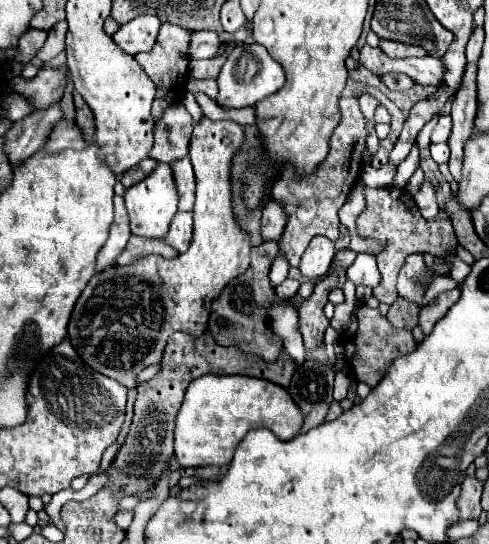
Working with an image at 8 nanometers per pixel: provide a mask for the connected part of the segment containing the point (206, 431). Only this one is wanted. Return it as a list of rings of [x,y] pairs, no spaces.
[[[205,375],[195,379],[183,399],[175,427],[175,457],[181,467],[217,465],[225,467],[233,459],[233,451],[247,431],[265,427],[279,439],[293,439],[303,423],[301,411],[293,403],[289,391],[277,383],[245,375]]]

